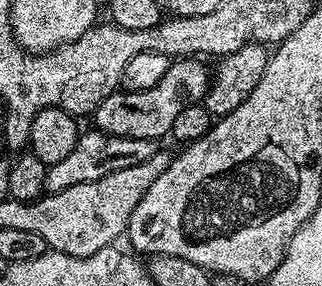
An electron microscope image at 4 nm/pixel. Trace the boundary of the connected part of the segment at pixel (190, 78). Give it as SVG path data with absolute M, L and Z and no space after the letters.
M176 59L169 64L166 75L154 87L112 93L102 99L102 103L94 110L95 128L102 133L147 141L167 138L178 111L182 111L182 107L203 102L208 94L210 69L203 64L207 65L200 59Z

